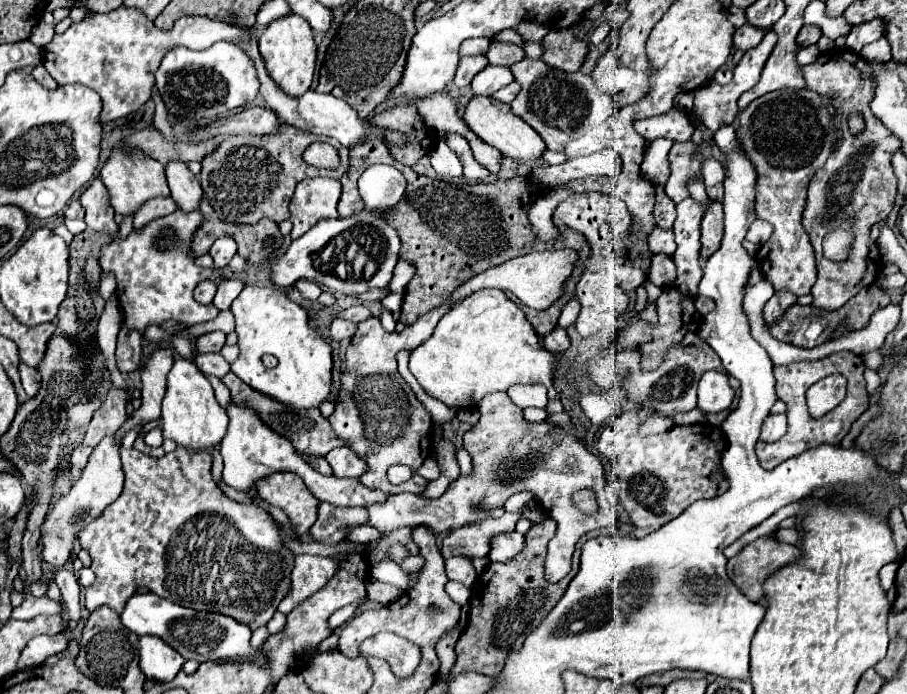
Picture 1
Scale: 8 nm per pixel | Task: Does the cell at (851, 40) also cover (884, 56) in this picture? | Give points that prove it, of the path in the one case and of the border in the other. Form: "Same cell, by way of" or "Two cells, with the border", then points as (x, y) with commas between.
Two cells, with the border (862, 55), (862, 50), (866, 45), (872, 44), (874, 41), (877, 41), (878, 39), (880, 39), (880, 37), (884, 36)

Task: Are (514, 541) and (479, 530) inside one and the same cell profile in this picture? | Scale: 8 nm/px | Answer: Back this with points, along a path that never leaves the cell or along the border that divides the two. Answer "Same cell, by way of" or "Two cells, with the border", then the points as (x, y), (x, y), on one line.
Two cells, with the border (488, 556), (489, 542), (492, 540), (492, 537), (495, 537), (497, 534), (500, 533), (509, 533), (515, 530)

